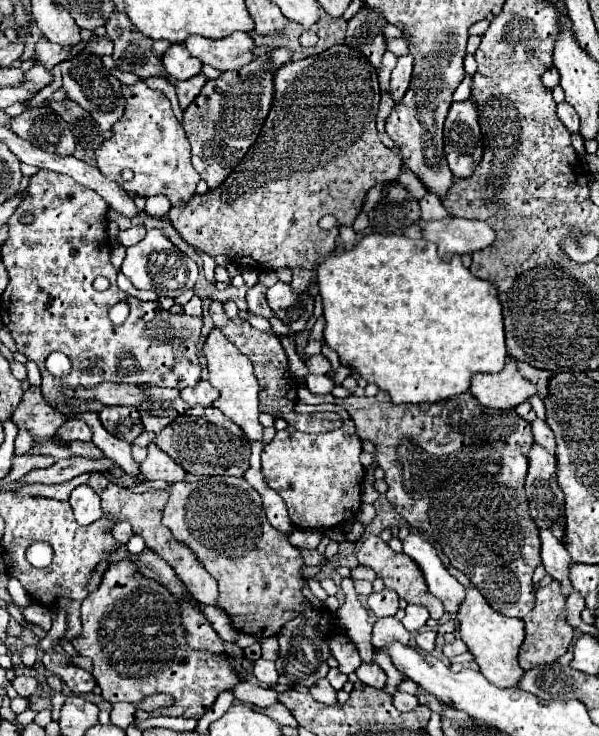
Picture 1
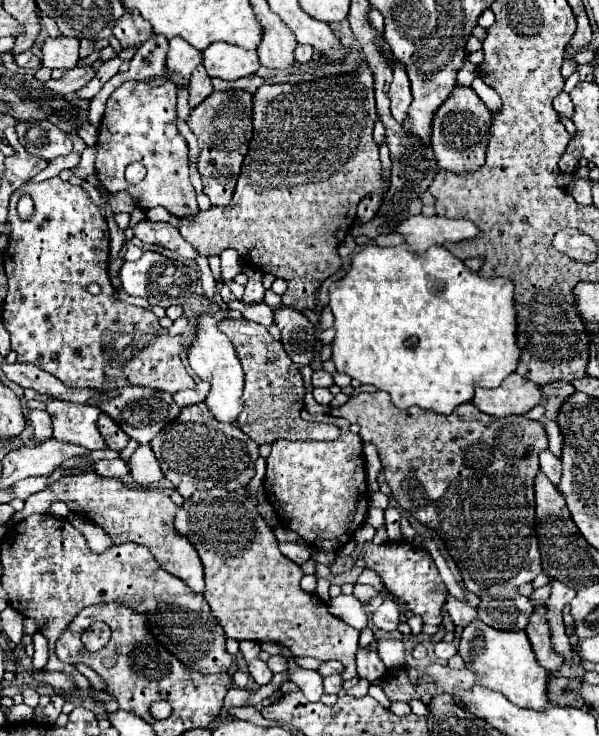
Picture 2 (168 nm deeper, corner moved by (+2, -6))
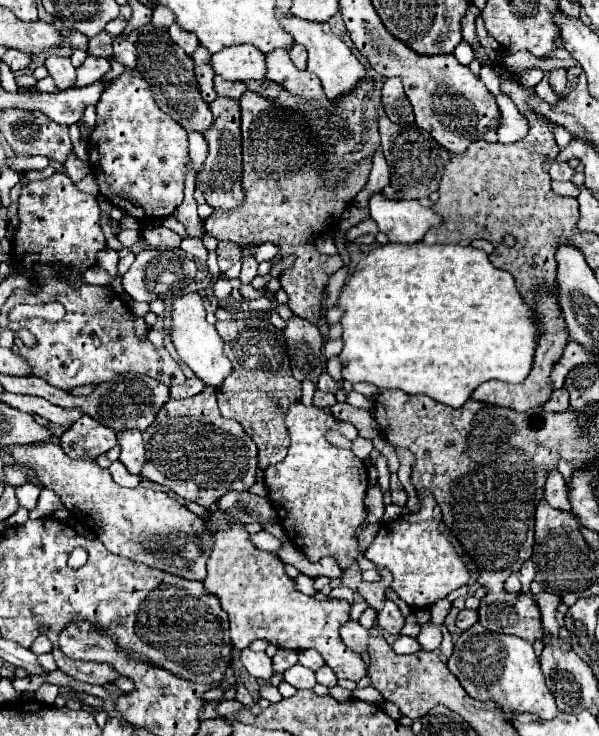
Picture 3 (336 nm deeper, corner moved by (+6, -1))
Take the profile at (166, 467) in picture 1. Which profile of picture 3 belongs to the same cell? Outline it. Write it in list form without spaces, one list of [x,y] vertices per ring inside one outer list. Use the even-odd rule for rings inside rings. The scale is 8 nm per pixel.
[[[122,431],[118,433],[118,443],[122,447],[120,461],[132,475],[140,475],[144,467],[144,439],[140,431]]]

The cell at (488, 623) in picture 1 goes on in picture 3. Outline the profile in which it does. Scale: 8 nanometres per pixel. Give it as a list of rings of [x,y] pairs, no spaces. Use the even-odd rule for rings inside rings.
[[[476,623],[460,633],[448,667],[458,677],[470,697],[480,701],[496,701],[498,707],[504,709],[506,717],[508,711],[526,711],[538,715],[540,719],[554,719],[558,713],[554,695],[544,683],[540,661],[532,645],[516,635],[492,633]]]

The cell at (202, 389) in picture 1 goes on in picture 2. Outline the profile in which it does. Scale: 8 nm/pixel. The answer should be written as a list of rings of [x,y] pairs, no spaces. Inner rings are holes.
[[[198,382],[194,388],[176,392],[176,394],[174,394],[174,402],[176,402],[180,408],[190,406],[190,404],[198,404],[198,402],[202,402],[202,400],[208,396],[208,390],[210,390],[210,384],[208,384],[208,382]]]

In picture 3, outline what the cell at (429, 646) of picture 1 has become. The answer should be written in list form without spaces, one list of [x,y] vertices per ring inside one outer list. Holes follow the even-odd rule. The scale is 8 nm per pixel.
[[[400,635],[400,637],[396,639],[396,643],[392,645],[392,649],[394,649],[396,653],[414,653],[414,651],[418,651],[418,649],[420,649],[420,645],[418,645],[418,641],[416,641],[416,639]]]

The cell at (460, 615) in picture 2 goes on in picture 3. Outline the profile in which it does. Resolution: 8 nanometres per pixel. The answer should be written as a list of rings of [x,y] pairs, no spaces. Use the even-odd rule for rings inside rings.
[[[462,609],[460,613],[458,613],[458,617],[456,617],[456,625],[458,625],[458,629],[468,629],[470,625],[474,625],[478,621],[478,613],[476,611],[472,611],[472,609]]]

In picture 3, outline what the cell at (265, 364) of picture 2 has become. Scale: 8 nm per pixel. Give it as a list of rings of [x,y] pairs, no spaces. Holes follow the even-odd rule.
[[[248,317],[246,321],[244,319],[218,321],[216,331],[224,339],[224,343],[226,343],[224,355],[230,359],[230,363],[234,367],[232,375],[220,385],[220,389],[216,393],[220,413],[222,413],[222,417],[238,421],[244,427],[244,431],[256,441],[256,445],[258,445],[258,465],[262,469],[266,469],[268,465],[274,465],[274,463],[278,463],[286,457],[286,451],[288,451],[288,445],[290,445],[290,435],[288,435],[288,427],[284,423],[284,417],[286,417],[288,407],[292,403],[300,401],[300,395],[302,395],[300,381],[296,381],[292,377],[292,371],[290,371],[290,359],[288,359],[288,353],[286,353],[286,347],[284,347],[284,335],[268,319],[262,321],[262,319],[256,319],[256,317]]]

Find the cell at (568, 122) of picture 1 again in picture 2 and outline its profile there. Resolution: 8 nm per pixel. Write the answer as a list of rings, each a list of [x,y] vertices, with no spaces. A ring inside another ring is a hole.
[[[560,92],[556,98],[554,98],[554,110],[562,116],[568,116],[572,118],[574,114],[574,106],[572,106],[572,100],[570,100],[570,94],[568,92]]]

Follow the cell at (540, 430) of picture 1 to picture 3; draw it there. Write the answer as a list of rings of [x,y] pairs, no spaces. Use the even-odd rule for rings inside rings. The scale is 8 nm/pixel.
[[[550,469],[546,475],[546,487],[544,487],[544,497],[546,501],[556,507],[556,509],[566,509],[568,507],[568,497],[566,497],[566,483],[564,477],[558,473],[558,469]]]

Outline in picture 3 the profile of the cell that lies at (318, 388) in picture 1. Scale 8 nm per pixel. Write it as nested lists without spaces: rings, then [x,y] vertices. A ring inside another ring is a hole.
[[[316,389],[316,393],[314,393],[314,405],[316,405],[316,407],[326,409],[326,407],[332,407],[334,403],[336,403],[336,399],[334,399],[332,393],[326,393],[326,391]]]

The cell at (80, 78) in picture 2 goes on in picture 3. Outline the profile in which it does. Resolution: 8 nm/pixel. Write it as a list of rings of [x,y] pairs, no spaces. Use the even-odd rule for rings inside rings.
[[[88,55],[86,61],[76,69],[76,81],[74,87],[86,87],[102,79],[110,71],[110,61],[102,57],[92,57]]]

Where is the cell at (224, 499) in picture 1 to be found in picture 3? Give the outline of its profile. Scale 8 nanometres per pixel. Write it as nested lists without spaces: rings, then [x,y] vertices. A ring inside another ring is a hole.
[[[216,503],[208,509],[204,523],[214,539],[204,587],[220,599],[220,605],[230,615],[230,639],[236,649],[246,649],[252,641],[266,639],[282,649],[316,649],[338,679],[360,681],[366,675],[362,657],[344,647],[340,637],[340,627],[350,619],[348,601],[316,601],[296,591],[294,581],[284,571],[284,563],[274,553],[256,549],[246,525],[232,521],[230,513],[222,511]]]

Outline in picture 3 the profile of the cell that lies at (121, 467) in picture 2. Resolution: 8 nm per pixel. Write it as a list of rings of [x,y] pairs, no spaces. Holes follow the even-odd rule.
[[[114,461],[114,463],[108,467],[108,471],[110,471],[112,479],[114,479],[118,485],[122,485],[122,487],[136,487],[136,485],[140,483],[140,477],[128,473],[128,469],[126,469],[120,461]]]

